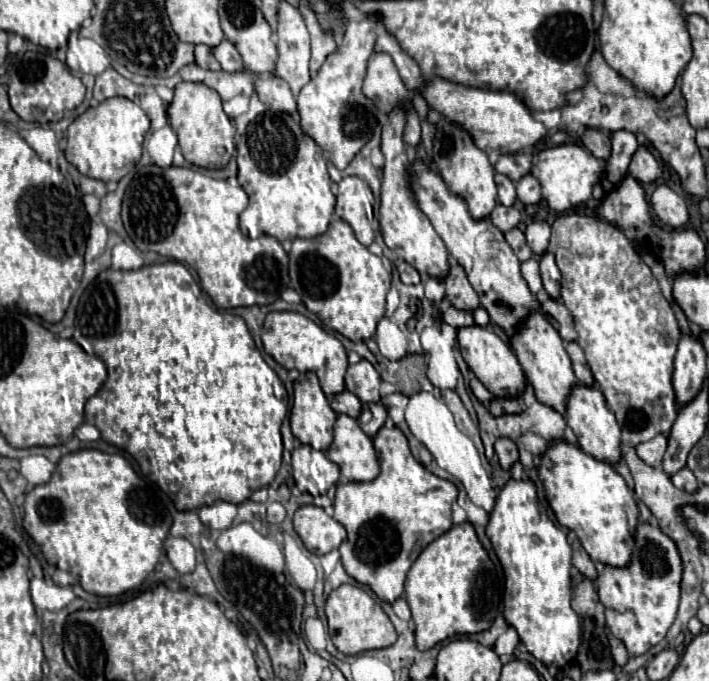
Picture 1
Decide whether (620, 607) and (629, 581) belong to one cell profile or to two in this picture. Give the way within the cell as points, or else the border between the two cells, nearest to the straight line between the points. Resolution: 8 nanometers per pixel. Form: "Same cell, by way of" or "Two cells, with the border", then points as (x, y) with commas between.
Same cell, by way of (622, 604)

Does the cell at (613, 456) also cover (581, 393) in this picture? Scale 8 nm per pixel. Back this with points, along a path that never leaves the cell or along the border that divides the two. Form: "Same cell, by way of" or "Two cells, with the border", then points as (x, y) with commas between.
Same cell, by way of (612, 444), (576, 402)

